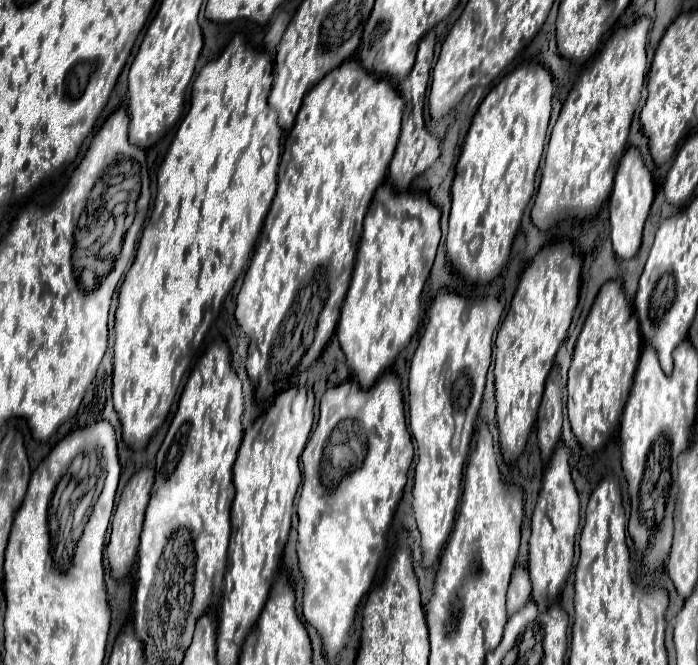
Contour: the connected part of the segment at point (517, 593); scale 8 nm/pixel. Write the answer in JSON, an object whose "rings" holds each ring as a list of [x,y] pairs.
{"rings":[[[517,566],[513,570],[511,576],[511,584],[509,584],[509,592],[507,592],[507,614],[515,614],[517,610],[521,610],[531,598],[531,580],[529,580],[529,572],[527,568]]]}

